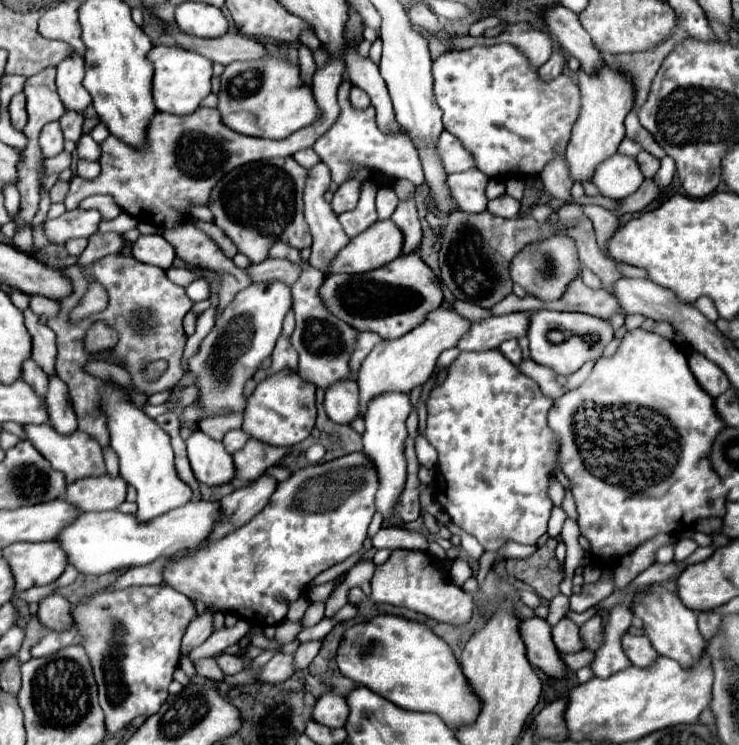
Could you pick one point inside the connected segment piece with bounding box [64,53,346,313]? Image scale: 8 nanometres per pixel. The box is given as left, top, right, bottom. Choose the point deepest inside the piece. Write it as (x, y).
(187, 154)

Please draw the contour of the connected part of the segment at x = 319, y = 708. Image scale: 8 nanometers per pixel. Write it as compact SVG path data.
M324 693L324 697L318 697L312 719L320 725L326 727L344 727L348 717L348 705L344 701L344 697L336 695L336 693Z

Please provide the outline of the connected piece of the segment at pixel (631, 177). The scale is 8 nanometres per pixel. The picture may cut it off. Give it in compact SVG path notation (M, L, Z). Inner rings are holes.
M620 153L602 161L592 175L592 183L598 187L600 195L614 201L636 193L642 181L644 177L638 169L636 159Z

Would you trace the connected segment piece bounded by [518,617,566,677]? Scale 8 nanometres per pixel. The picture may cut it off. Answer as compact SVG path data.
M528 617L518 625L522 641L526 645L526 657L532 667L542 669L550 677L564 677L566 665L560 659L560 651L552 643L550 625L546 619Z

